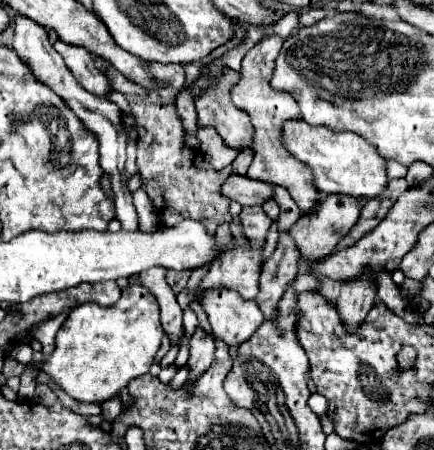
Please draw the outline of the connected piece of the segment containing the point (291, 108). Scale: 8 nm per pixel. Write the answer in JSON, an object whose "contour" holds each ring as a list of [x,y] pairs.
{"contour":[[[272,34],[272,36],[264,36],[254,48],[248,50],[248,54],[242,58],[240,80],[232,86],[230,96],[232,96],[232,102],[240,110],[246,110],[250,114],[252,126],[254,126],[254,136],[252,136],[254,160],[248,168],[248,176],[254,178],[254,180],[284,186],[290,192],[290,196],[294,198],[294,202],[298,204],[298,208],[302,212],[310,212],[312,206],[316,206],[316,202],[318,202],[316,186],[312,184],[312,174],[302,162],[298,162],[294,156],[290,156],[290,152],[280,142],[282,124],[288,118],[300,118],[300,110],[298,110],[294,98],[288,92],[278,92],[270,86],[274,60],[276,60],[276,54],[282,48],[282,42],[284,40],[280,36]]]}

